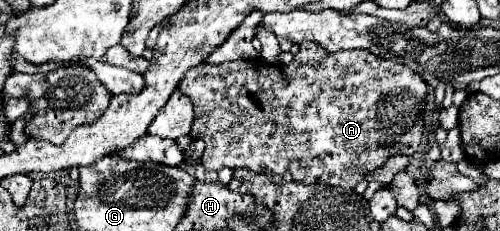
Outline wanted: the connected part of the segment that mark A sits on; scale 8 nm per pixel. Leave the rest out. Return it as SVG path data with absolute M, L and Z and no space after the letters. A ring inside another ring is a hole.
M303 41L289 65L271 67L259 63L259 59L231 61L217 67L199 63L185 73L177 89L193 101L195 121L191 137L197 139L203 135L205 139L205 169L219 171L221 167L243 167L265 173L269 181L277 185L299 181L343 189L355 189L367 173L375 171L391 155L413 155L417 151L423 133L421 113L427 93L423 77L403 63L375 57L367 49L329 53L313 41Z

